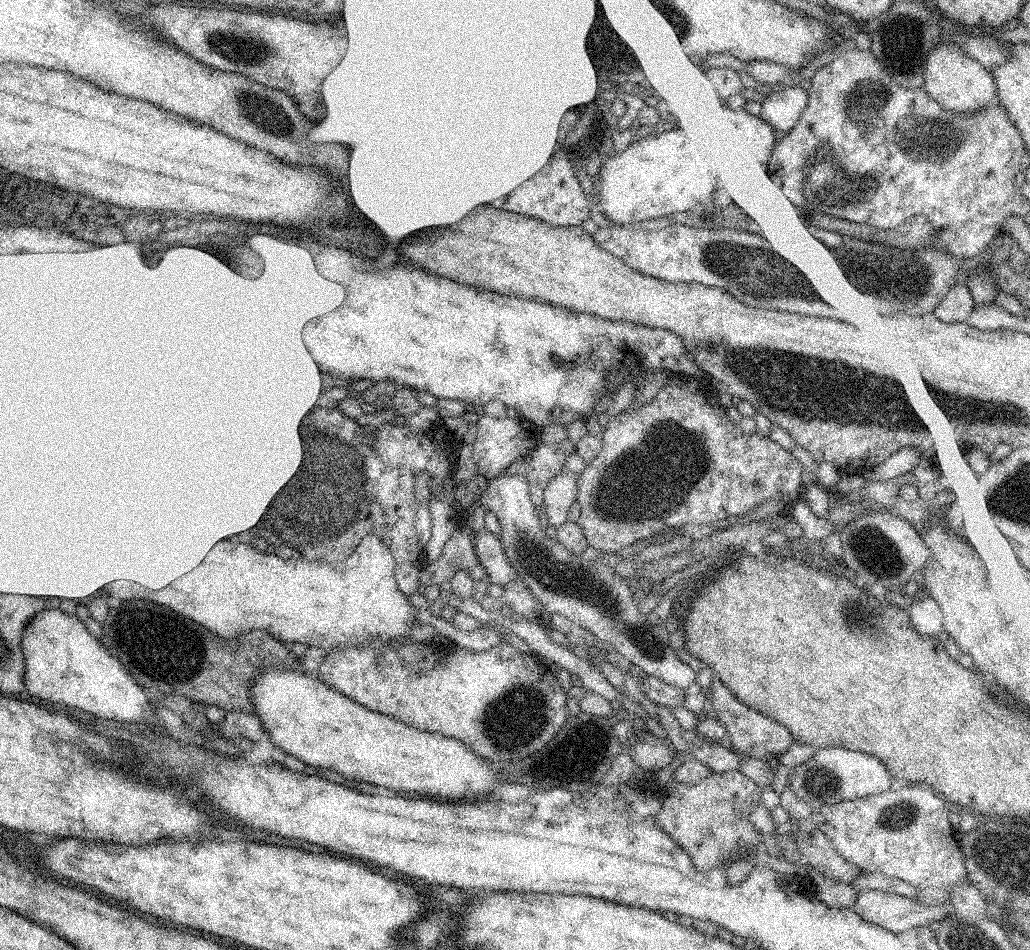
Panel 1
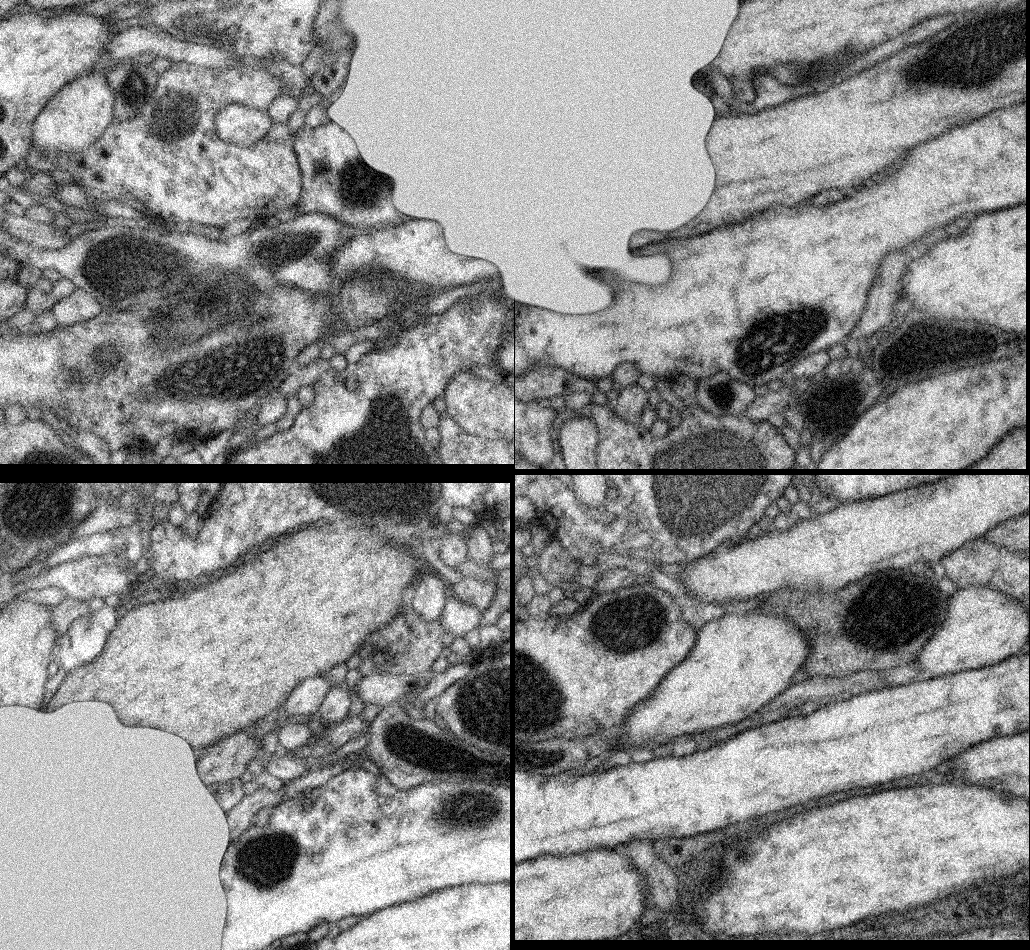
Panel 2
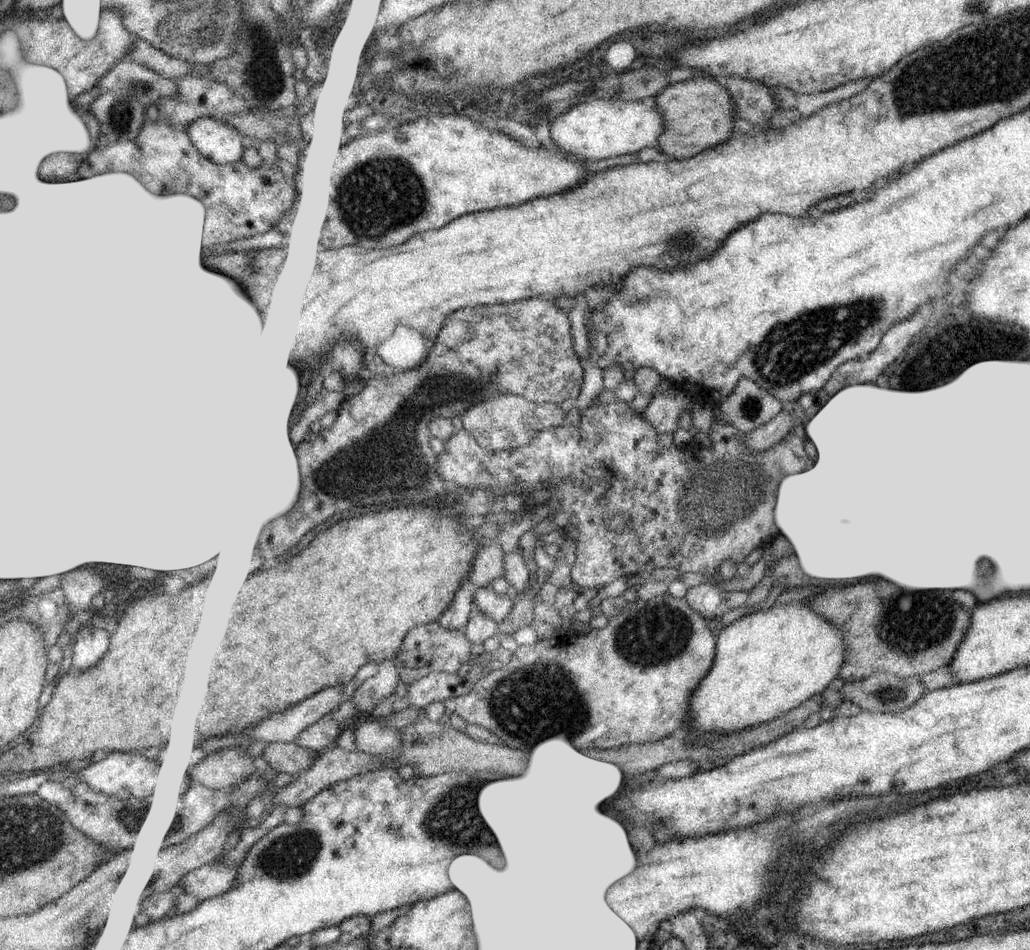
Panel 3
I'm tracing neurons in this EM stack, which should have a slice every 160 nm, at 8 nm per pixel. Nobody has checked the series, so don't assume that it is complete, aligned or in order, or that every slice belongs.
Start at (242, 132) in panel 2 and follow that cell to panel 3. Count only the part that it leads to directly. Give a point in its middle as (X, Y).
(218, 141)

